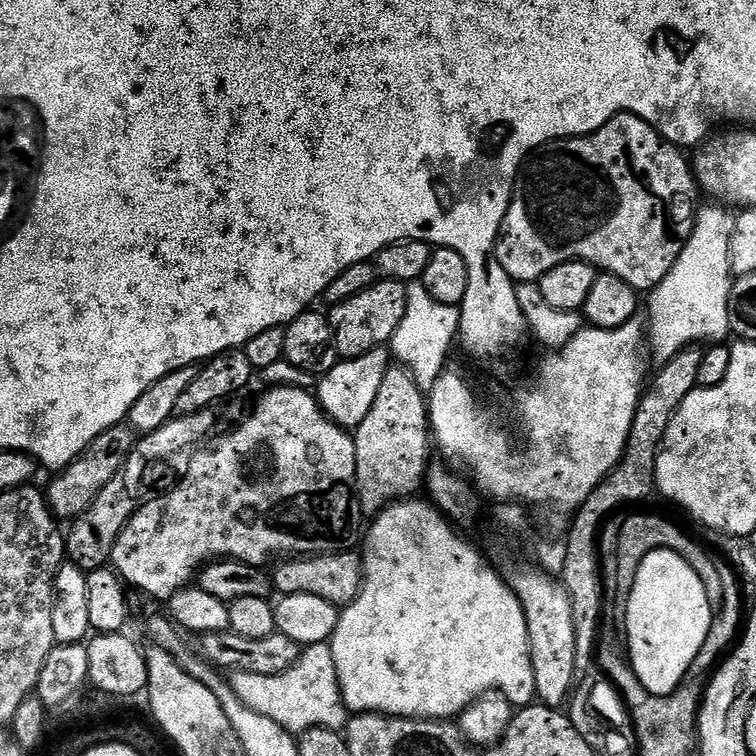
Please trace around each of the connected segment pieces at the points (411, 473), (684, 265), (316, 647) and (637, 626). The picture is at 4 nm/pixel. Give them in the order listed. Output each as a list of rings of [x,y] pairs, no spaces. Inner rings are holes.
[[[403,366],[389,367],[386,378],[382,378],[382,387],[378,390],[378,398],[374,398],[374,406],[370,406],[370,414],[354,430],[356,441],[356,486],[359,495],[368,499],[368,504],[375,510],[383,510],[389,504],[397,503],[417,495],[416,492],[425,487],[426,473],[430,467],[428,455],[434,452],[434,440],[430,435],[428,423],[428,401],[426,392],[420,388],[407,368]]]
[[[709,203],[709,208],[699,209],[696,225],[674,266],[666,274],[666,278],[656,288],[651,289],[652,301],[647,301],[646,312],[652,315],[646,324],[646,340],[650,345],[650,352],[660,359],[660,362],[672,360],[683,352],[685,348],[695,345],[696,340],[712,340],[708,342],[724,342],[730,336],[730,314],[728,303],[734,277],[732,274],[732,263],[730,262],[730,238],[734,234],[736,216],[729,209],[715,203]]]
[[[331,643],[310,644],[303,649],[300,663],[282,674],[236,672],[230,685],[236,697],[247,708],[278,722],[287,732],[303,734],[311,728],[343,729],[350,719],[344,695],[340,693],[340,679],[334,662]]]
[[[656,546],[638,566],[634,586],[626,596],[627,606],[628,617],[623,617],[622,624],[626,629],[626,643],[634,674],[650,694],[673,695],[685,683],[684,675],[691,670],[692,664],[694,668],[699,661],[700,651],[712,628],[714,605],[704,581],[677,552]]]

